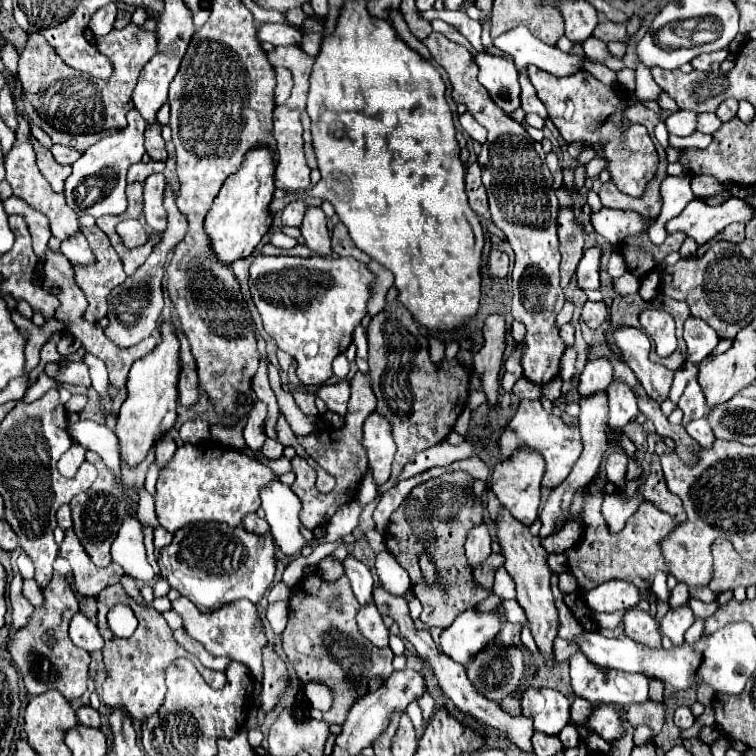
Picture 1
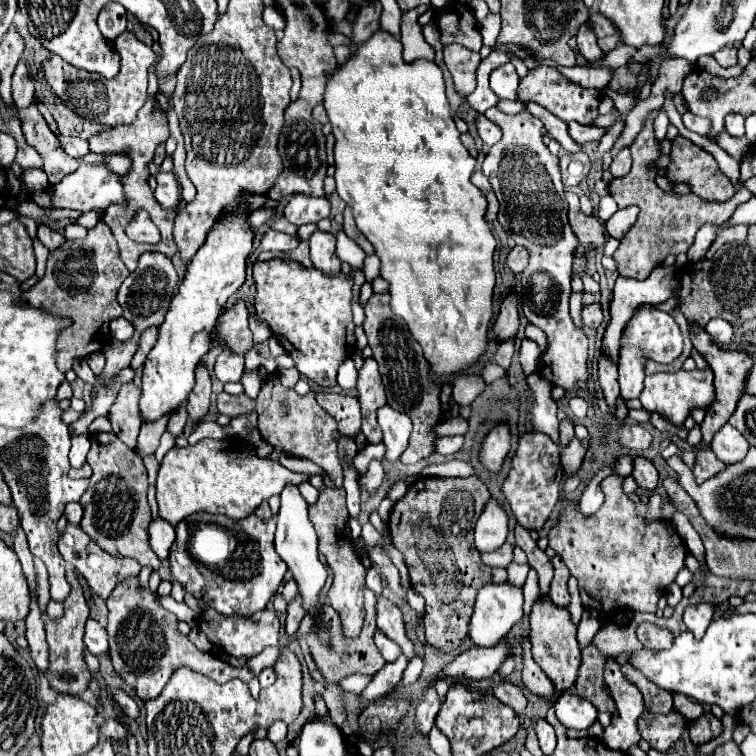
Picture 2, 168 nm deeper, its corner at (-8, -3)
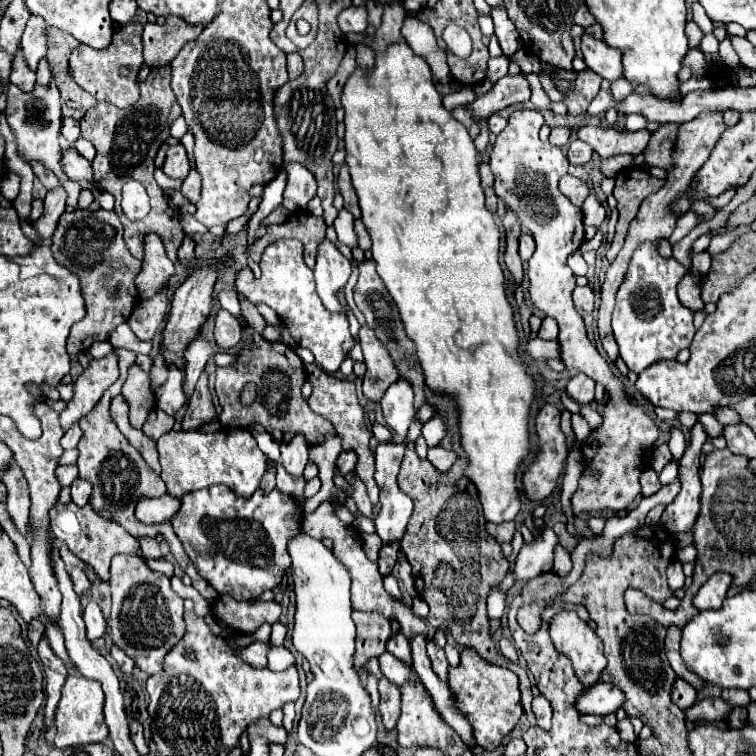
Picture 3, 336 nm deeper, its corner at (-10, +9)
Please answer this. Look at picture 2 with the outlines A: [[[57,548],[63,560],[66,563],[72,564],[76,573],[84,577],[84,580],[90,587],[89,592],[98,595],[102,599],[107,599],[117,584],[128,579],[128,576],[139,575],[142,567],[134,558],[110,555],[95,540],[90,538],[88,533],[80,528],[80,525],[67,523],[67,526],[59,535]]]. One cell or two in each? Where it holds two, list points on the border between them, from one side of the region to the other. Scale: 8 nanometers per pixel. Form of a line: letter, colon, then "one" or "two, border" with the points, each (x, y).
A: one

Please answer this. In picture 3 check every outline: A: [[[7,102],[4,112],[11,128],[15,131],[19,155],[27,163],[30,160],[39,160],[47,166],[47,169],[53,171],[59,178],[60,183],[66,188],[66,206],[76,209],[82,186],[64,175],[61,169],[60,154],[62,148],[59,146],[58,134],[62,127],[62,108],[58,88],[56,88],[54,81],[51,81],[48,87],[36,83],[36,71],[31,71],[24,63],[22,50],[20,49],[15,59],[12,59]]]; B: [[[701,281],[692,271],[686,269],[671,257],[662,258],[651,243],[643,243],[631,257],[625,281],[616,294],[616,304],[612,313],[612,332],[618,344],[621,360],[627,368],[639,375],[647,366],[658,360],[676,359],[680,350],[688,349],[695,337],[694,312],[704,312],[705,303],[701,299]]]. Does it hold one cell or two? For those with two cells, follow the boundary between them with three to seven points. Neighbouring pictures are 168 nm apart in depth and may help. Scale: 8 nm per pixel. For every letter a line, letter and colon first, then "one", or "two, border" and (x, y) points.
A: two, border (36, 83), (33, 90), (29, 92), (21, 90), (12, 83), (10, 84)
B: two, border (686, 271), (677, 283), (675, 290), (680, 302), (693, 313)

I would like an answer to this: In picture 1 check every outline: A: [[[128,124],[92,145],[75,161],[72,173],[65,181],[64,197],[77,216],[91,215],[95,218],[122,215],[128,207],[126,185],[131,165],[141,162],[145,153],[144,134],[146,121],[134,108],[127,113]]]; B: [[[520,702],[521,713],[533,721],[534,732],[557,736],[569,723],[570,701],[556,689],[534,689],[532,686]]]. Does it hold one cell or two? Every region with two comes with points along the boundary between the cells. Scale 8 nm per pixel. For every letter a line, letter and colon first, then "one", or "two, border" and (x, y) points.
A: one
B: one

